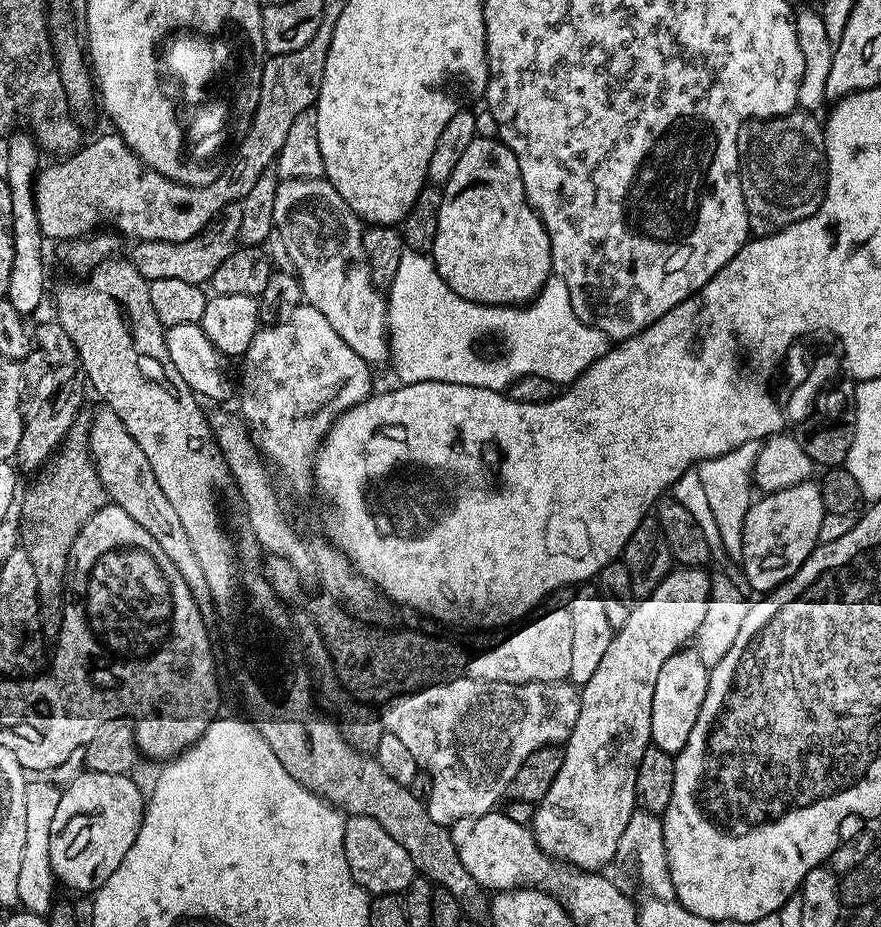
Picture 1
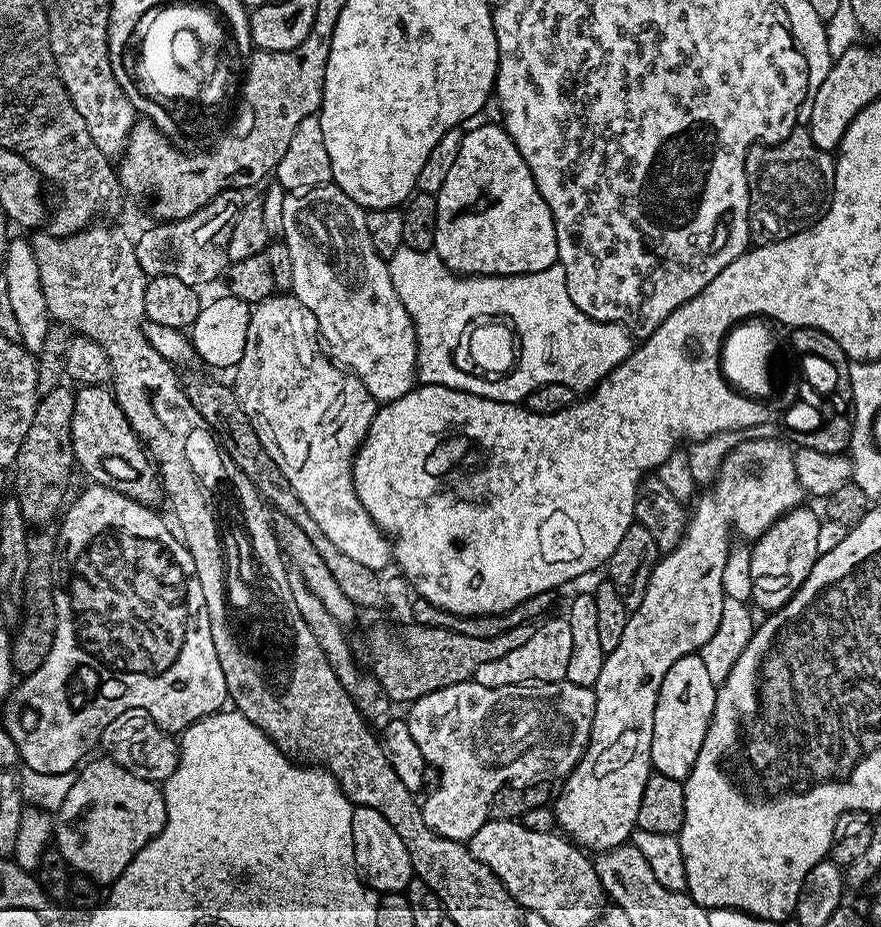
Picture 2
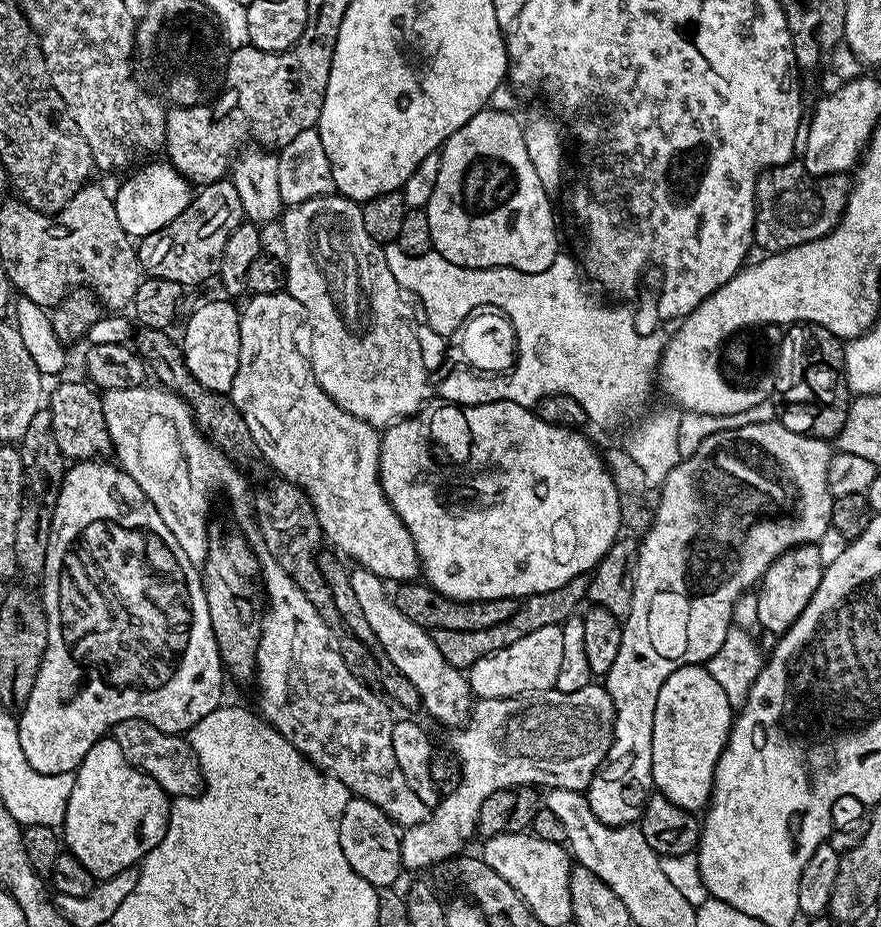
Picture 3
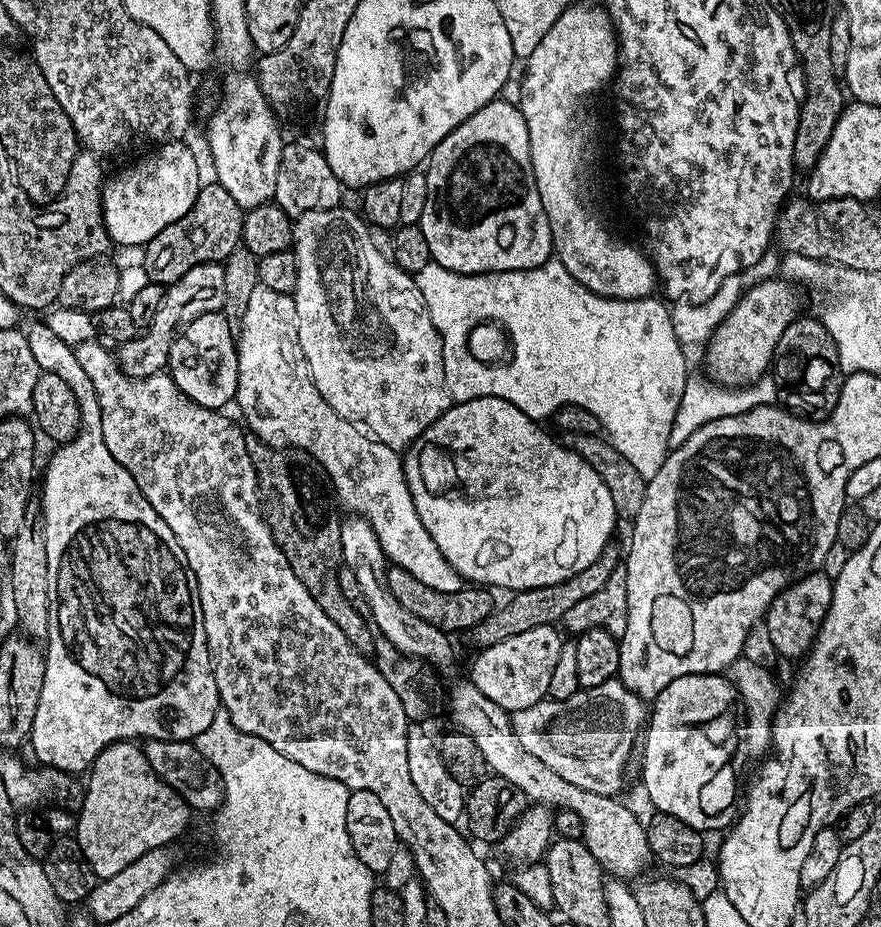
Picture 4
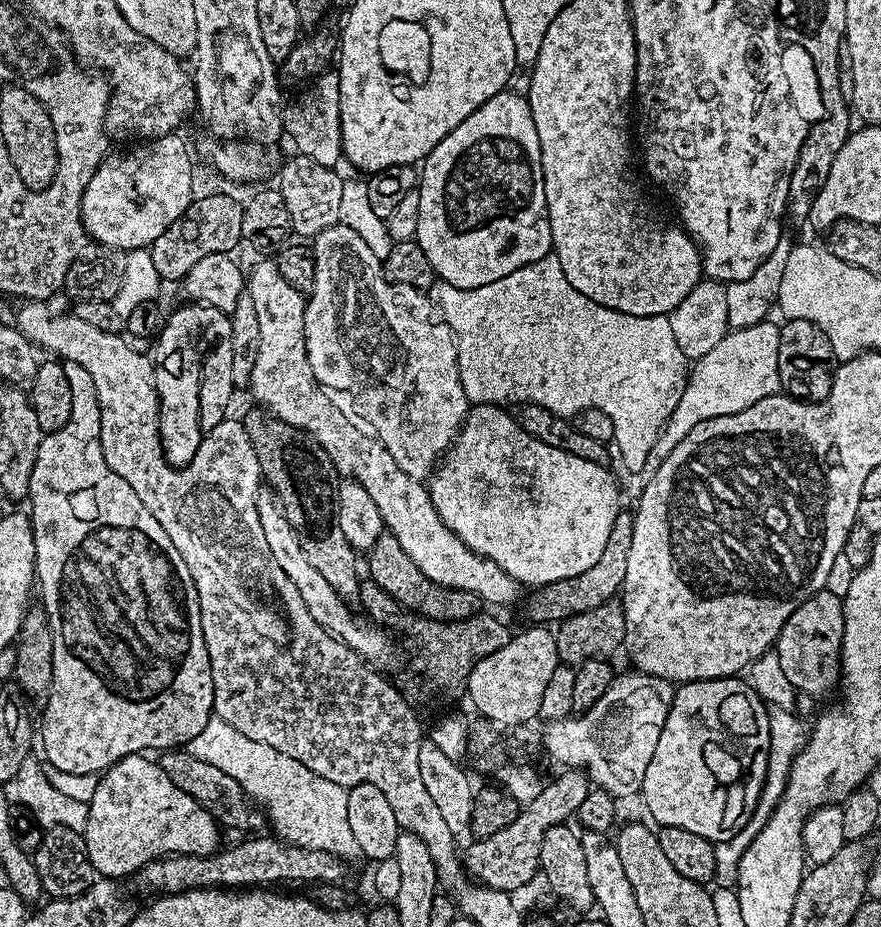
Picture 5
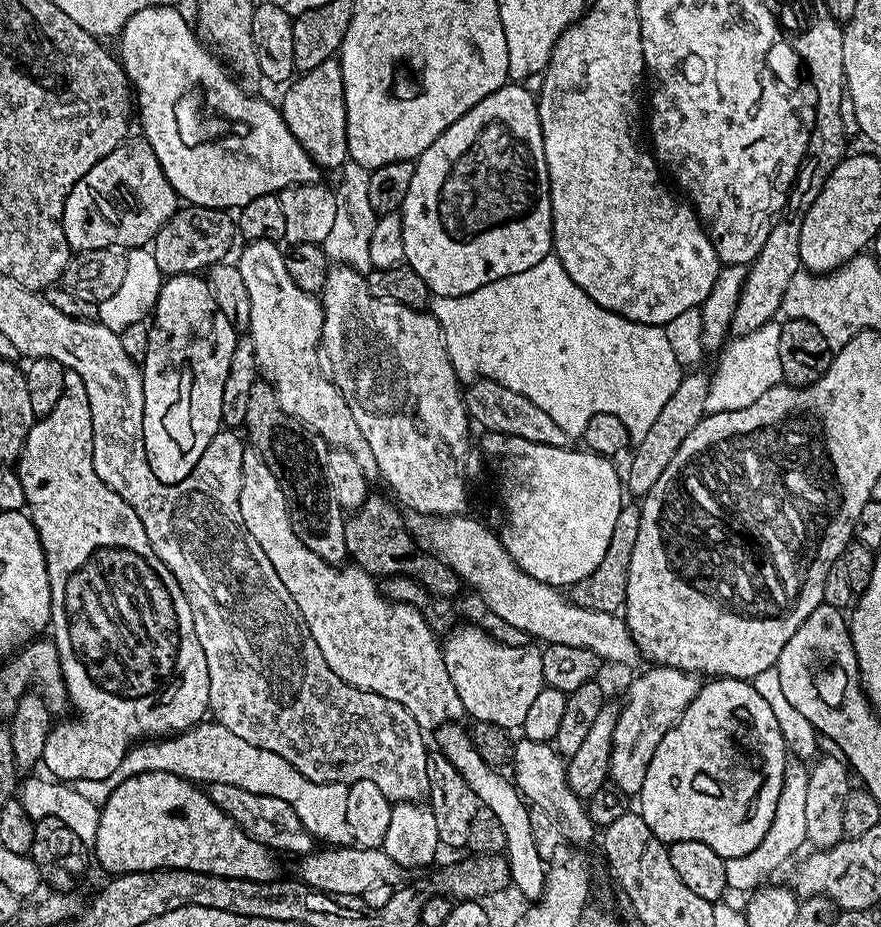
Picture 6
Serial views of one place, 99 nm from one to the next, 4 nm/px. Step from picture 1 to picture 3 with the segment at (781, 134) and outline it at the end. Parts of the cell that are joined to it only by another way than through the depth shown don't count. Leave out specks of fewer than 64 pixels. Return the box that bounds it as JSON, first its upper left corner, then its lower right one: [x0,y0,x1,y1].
[752,162,849,254]

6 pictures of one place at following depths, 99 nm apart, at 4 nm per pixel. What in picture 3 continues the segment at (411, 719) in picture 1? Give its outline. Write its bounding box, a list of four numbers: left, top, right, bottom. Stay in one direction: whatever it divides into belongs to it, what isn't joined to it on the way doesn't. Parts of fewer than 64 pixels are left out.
[400,682,616,868]

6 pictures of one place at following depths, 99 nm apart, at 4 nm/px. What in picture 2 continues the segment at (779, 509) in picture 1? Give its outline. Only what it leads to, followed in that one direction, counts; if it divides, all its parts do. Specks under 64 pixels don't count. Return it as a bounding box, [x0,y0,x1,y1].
[750,506,821,614]

